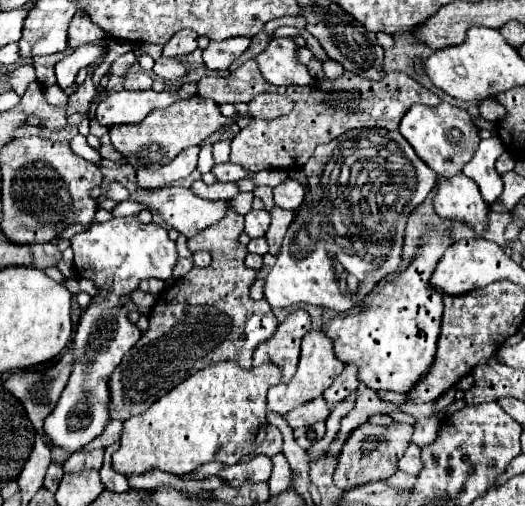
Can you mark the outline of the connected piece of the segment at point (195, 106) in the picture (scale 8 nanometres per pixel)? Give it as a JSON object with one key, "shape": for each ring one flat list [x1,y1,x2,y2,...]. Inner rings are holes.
{"shape":[[192,97,186,101,176,101,168,109,152,111,142,123,138,125,114,125,110,127,110,139,116,151,124,155,124,159,134,169,160,169,168,165,182,149,200,145,206,137,220,131,222,127,228,127,236,123,234,117,224,117,218,109,218,105,210,99]]}

